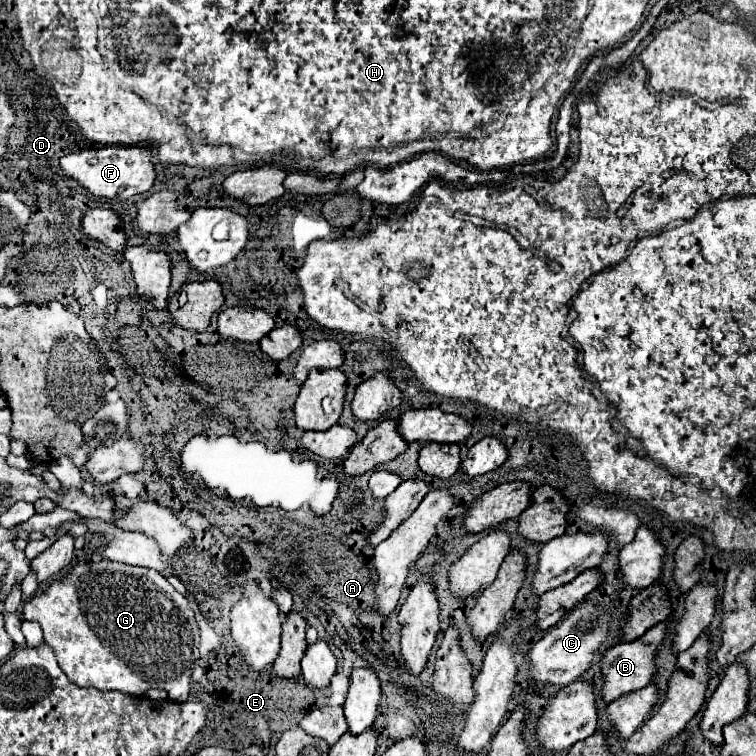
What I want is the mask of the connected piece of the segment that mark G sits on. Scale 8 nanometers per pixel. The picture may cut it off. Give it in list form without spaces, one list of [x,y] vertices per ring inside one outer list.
[[[109,560],[77,564],[69,574],[53,580],[41,594],[25,602],[23,618],[41,624],[45,642],[73,684],[117,690],[131,696],[141,696],[149,688],[161,688],[175,702],[187,700],[191,672],[199,658],[199,626],[189,600],[159,572]]]

